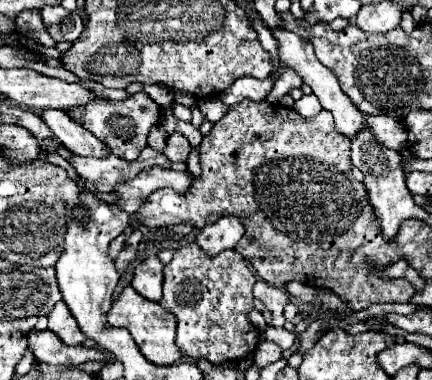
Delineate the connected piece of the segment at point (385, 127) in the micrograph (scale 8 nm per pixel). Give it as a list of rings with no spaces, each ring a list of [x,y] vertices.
[[[366,116],[368,130],[372,130],[374,138],[378,144],[384,144],[386,148],[392,150],[402,150],[406,146],[406,132],[404,132],[404,122],[392,116]]]

